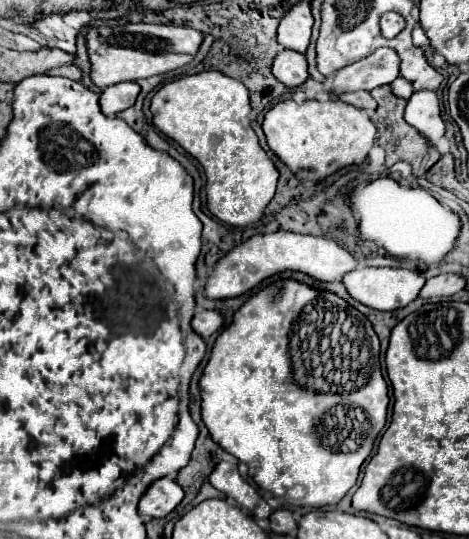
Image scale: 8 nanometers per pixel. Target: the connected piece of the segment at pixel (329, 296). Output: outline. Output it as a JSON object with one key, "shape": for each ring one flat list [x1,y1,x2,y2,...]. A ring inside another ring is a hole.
{"shape":[[294,278,272,280,268,286,260,288,254,296,250,296,234,312,232,324,216,338,214,348,208,358,208,364,206,364,202,378,198,382,200,394,202,394,202,420,204,420,206,428,210,430,212,440,218,442,226,452,236,456,240,462,244,462,248,466,248,474,262,490,272,492,276,498,284,498,292,506,320,508,320,506,328,506,328,504,338,504,344,498,344,494,356,484,360,466,372,452,374,440,386,424,390,398,388,398,388,384,384,382,382,372,380,372,378,354,380,354,380,342,378,342,376,332,372,330,372,324,360,310,350,306,346,300,342,300,334,292,316,290,312,286,306,286],[338,406,350,406,350,408,354,408,354,414,336,414]]}

